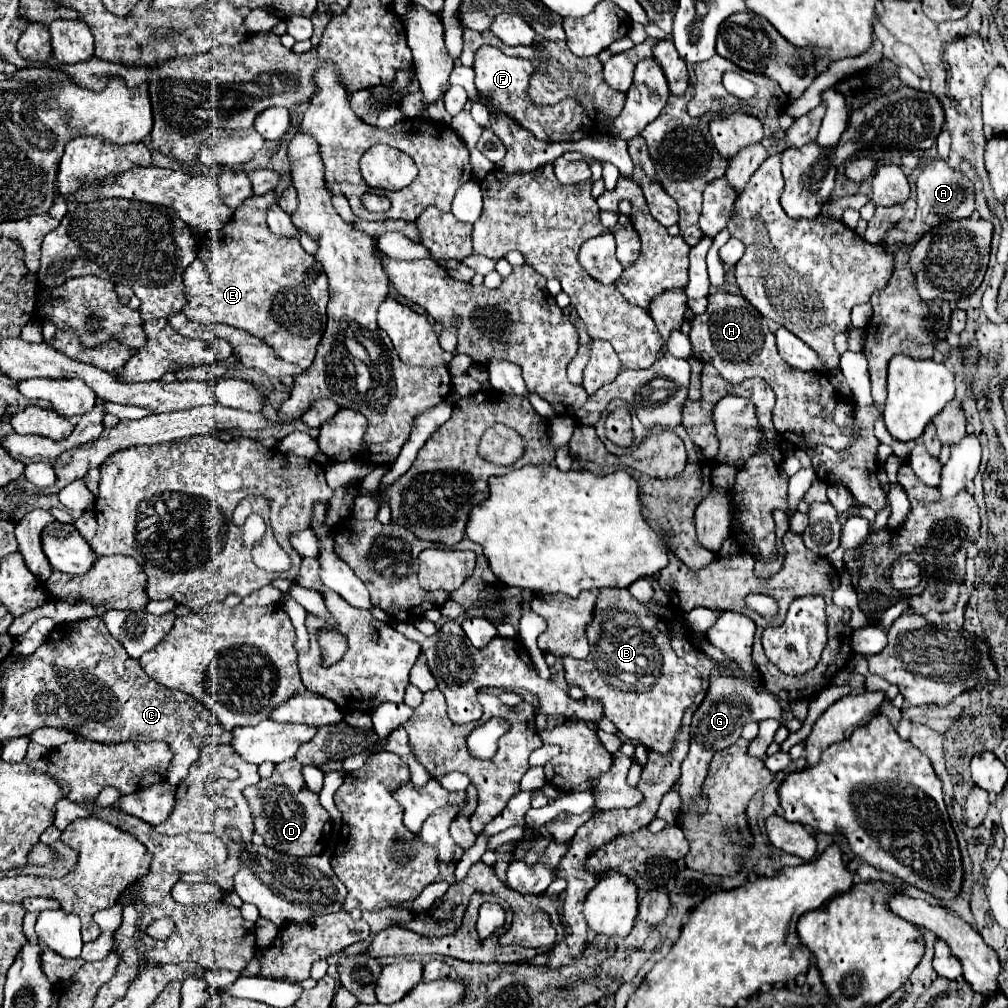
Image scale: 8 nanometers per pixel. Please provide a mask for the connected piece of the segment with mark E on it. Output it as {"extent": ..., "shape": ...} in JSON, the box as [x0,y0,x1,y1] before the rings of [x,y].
{"extent":[183,193,329,369],"shape":[[[267,193],[261,197],[245,199],[235,211],[233,219],[219,231],[209,231],[199,241],[199,251],[195,261],[185,269],[185,307],[183,313],[201,325],[225,323],[243,329],[263,343],[273,347],[273,351],[287,363],[307,369],[317,353],[317,345],[325,331],[325,307],[329,301],[329,283],[319,261],[305,253],[297,239],[273,235],[265,223],[267,203],[275,203],[277,195]]]}

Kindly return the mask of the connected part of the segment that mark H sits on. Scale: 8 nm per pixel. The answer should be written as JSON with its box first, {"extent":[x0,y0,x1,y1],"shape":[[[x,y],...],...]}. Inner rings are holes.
{"extent":[689,289,855,453],"shape":[[[717,289],[715,293],[707,295],[707,299],[707,311],[703,315],[693,317],[691,321],[689,339],[693,345],[693,355],[703,363],[713,365],[719,375],[731,385],[743,383],[749,377],[765,379],[775,389],[777,403],[773,409],[773,423],[785,439],[797,437],[795,443],[799,447],[825,443],[837,453],[845,451],[855,441],[855,437],[841,433],[841,429],[829,421],[829,413],[835,401],[839,399],[837,391],[829,381],[829,375],[803,373],[793,367],[787,367],[787,363],[783,363],[777,353],[775,335],[769,329],[767,321],[743,295]]]}

